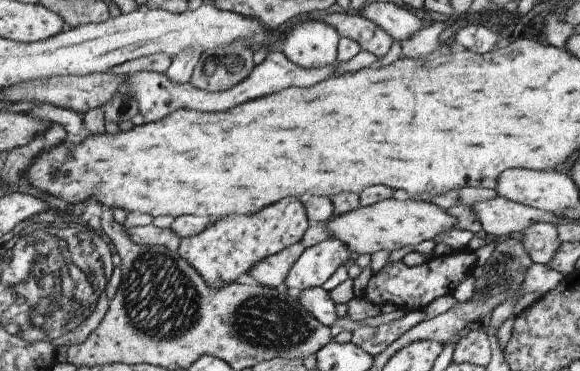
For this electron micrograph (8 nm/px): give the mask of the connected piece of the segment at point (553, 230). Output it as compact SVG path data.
M535 222L527 230L523 231L523 248L529 252L533 263L543 265L555 260L555 254L559 252L561 240L559 240L557 226L549 222Z

